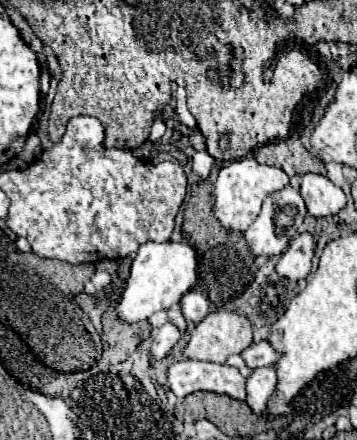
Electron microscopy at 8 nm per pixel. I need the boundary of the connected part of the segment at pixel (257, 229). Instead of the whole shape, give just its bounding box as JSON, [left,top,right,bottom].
[245,186,307,258]

